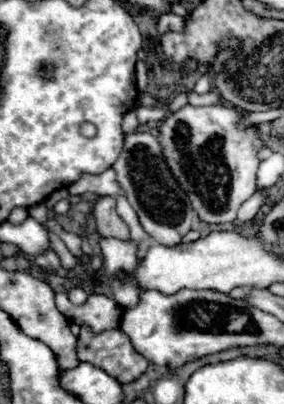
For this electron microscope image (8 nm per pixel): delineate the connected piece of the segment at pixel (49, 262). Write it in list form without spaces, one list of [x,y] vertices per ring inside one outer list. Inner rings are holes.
[[[49,250],[47,254],[41,254],[41,256],[35,260],[35,264],[37,264],[39,268],[43,268],[43,270],[57,270],[57,268],[61,268],[59,258],[57,258],[57,254],[55,254],[53,250]]]

